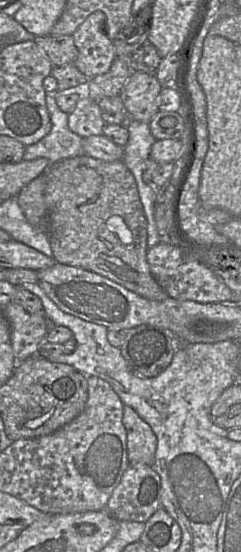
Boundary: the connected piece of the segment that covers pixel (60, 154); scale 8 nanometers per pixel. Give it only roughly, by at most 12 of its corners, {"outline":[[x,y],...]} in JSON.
{"outline":[[46,92],[51,130],[25,146],[24,160],[50,164],[84,154],[83,138]]}

